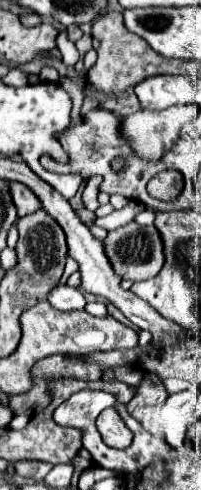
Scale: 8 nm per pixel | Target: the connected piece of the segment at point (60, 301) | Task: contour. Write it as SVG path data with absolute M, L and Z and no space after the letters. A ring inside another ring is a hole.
M59 285L49 293L49 303L59 311L83 311L87 299L79 289Z

